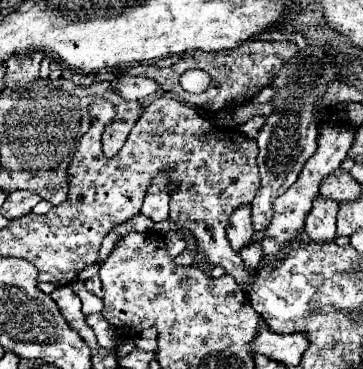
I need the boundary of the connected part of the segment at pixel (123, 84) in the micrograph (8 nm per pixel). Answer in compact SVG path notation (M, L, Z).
M116 78L112 80L112 90L118 92L120 98L124 100L136 100L136 102L144 102L152 92L158 90L158 84L150 78Z

